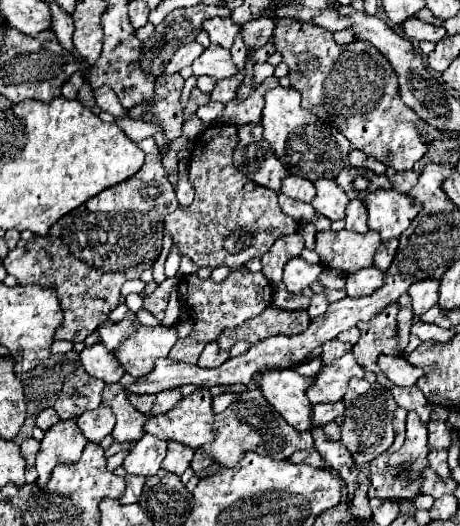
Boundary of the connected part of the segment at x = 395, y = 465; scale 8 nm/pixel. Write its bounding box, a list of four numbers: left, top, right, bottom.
[370,412,430,502]

